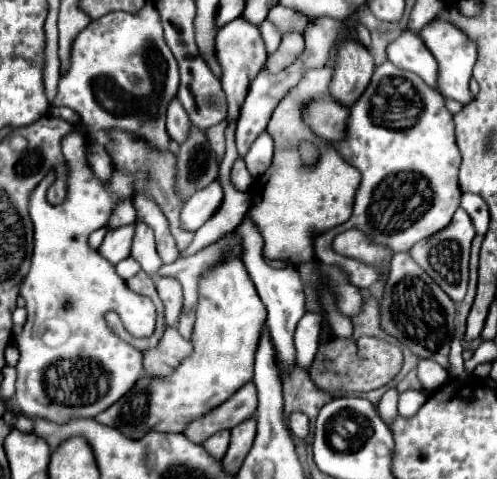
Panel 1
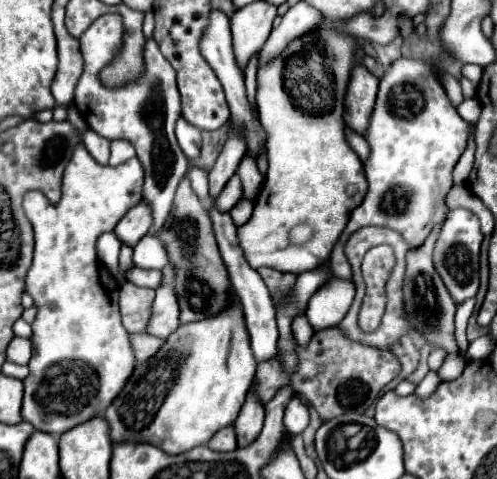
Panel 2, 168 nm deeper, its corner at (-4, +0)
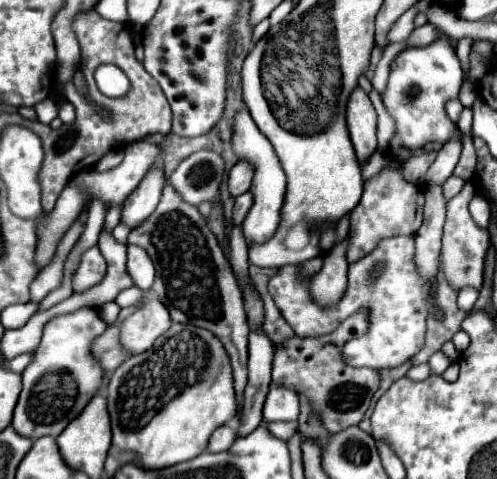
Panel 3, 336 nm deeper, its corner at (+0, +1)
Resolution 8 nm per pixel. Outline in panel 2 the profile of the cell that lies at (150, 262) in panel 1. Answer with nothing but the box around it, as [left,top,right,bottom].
[133,233,169,269]

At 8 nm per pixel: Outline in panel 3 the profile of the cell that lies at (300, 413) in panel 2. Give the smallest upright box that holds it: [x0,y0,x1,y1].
[263,386,299,420]

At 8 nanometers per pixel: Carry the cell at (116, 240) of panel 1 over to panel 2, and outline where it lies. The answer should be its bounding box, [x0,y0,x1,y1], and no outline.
[115,201,153,247]

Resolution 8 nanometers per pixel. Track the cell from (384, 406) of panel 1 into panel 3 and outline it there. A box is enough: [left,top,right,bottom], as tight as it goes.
[407,364,431,380]

